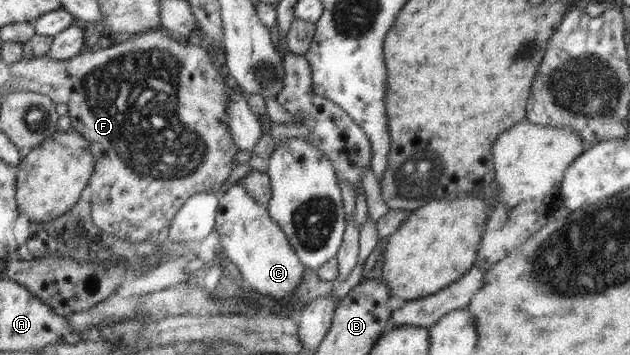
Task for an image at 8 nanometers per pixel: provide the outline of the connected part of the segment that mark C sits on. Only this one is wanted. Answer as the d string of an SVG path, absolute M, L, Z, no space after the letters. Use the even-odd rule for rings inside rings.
M238 182L224 194L219 194L219 200L215 229L220 235L225 256L238 267L244 282L256 293L276 300L294 296L292 293L302 282L306 267L296 256L281 226L269 216L266 206L256 203Z

